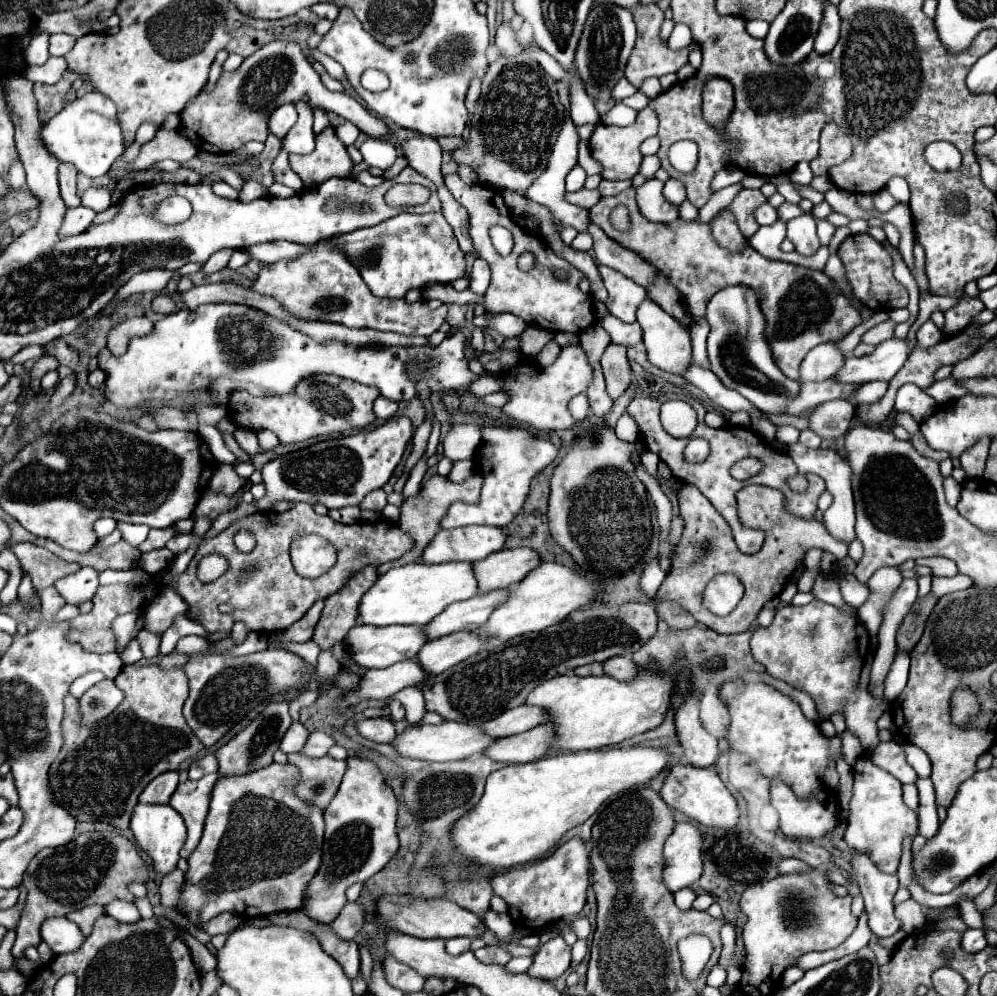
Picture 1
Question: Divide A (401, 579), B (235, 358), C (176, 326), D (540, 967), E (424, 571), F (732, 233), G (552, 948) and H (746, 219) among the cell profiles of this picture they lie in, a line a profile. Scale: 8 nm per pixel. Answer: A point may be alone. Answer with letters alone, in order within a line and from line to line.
A E
B C
D G
F
H

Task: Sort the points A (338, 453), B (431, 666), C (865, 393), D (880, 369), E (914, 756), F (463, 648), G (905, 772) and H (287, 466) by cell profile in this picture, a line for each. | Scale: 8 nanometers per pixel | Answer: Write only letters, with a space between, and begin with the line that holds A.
A H
B F
C
D
E
G

